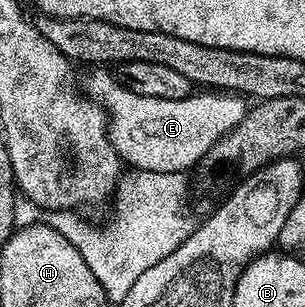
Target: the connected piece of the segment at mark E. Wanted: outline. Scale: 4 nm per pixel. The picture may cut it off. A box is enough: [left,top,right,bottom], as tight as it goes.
[84,67,247,173]

